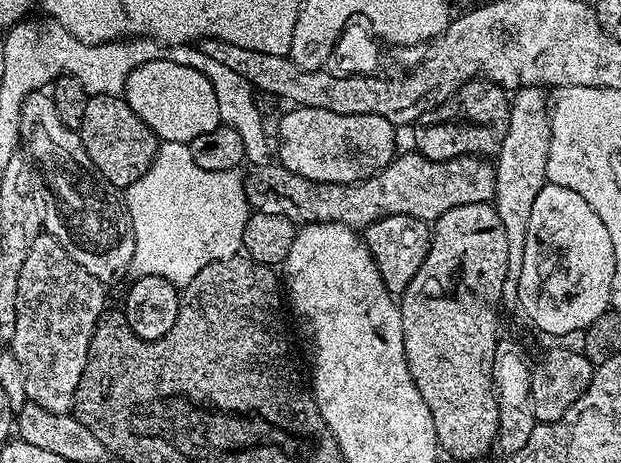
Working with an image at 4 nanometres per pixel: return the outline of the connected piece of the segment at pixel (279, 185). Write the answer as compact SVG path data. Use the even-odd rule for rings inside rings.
M401 153L387 167L354 183L315 182L279 164L260 164L244 180L248 205L253 211L284 214L297 224L341 222L363 228L386 216L414 216L432 224L450 208L462 204L492 202L496 197L496 168L480 156L435 162L424 154Z

